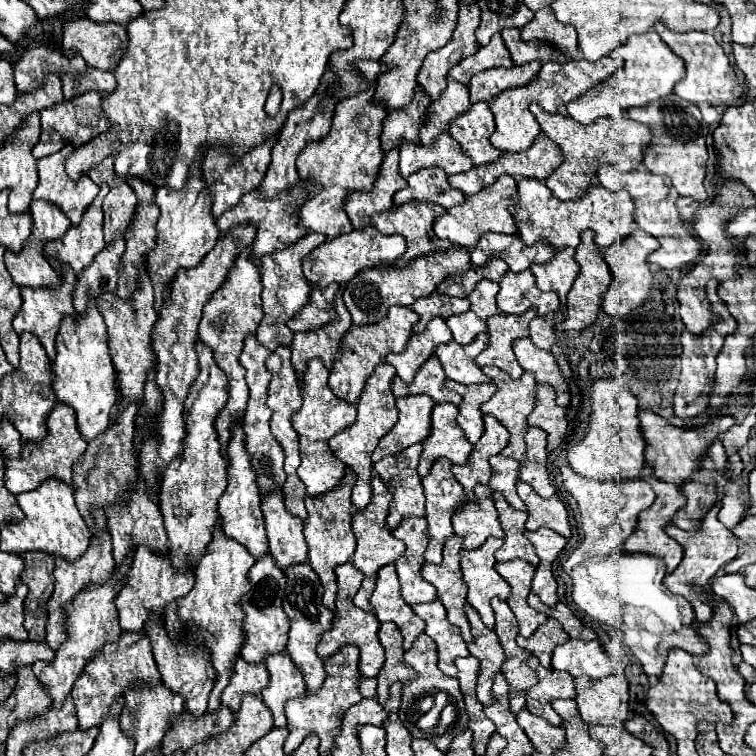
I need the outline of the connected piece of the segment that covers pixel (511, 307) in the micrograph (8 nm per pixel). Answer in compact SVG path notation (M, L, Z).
M529 269L513 273L507 271L499 283L497 303L503 313L525 313L529 307L535 307L539 315L547 315L559 309L559 297L555 293L543 293L535 287L535 279Z

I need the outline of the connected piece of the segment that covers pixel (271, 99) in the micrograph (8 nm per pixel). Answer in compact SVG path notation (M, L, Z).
M274 85L268 95L265 103L265 111L269 116L276 115L279 112L279 107L282 101L282 91Z

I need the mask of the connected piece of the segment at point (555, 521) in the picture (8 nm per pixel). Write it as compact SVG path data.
M523 481L517 483L517 493L523 499L529 513L527 523L525 523L527 529L535 531L539 527L549 527L563 537L571 537L567 511L555 495L551 499L543 499L535 493L535 489L529 483L523 483Z

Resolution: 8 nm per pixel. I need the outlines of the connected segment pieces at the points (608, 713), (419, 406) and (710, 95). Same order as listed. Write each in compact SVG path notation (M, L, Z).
M617 673L617 675L609 675L603 679L589 679L589 677L577 677L575 679L575 689L577 689L577 705L579 705L579 713L583 717L583 721L587 725L605 725L611 721L627 721L629 715L629 683L627 679Z
M405 395L397 399L399 419L393 429L379 441L371 459L379 461L385 455L395 455L411 443L423 443L431 429L431 407L435 401L427 395Z
M655 23L653 29L661 35L661 39L671 47L675 55L685 61L685 77L673 87L673 93L689 103L709 103L709 105L735 105L743 95L743 85L739 85L733 67L729 65L727 55L723 53L721 45L715 41L711 33L689 31L689 33L675 33L667 29L663 23Z

